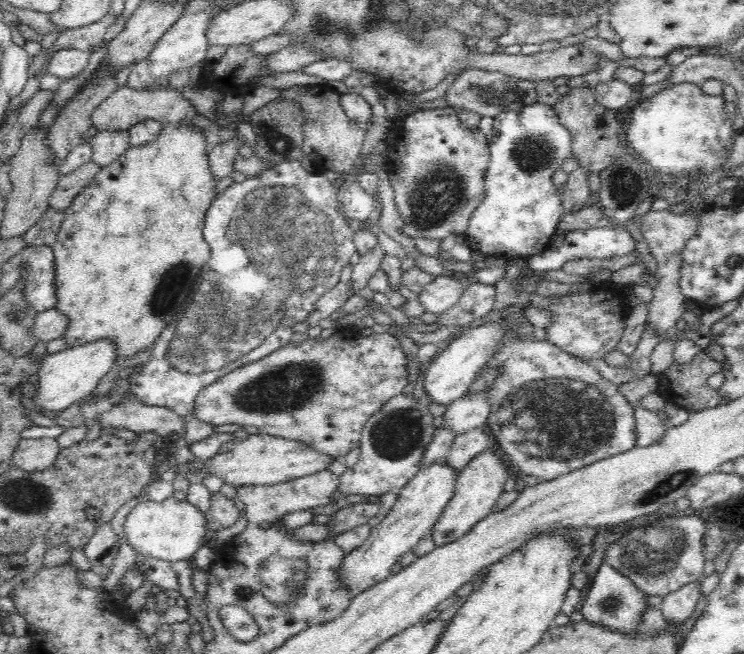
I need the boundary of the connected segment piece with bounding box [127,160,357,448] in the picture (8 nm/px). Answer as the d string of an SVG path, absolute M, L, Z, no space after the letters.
M284 161L278 164L276 168L268 169L262 174L248 178L244 182L236 182L228 186L222 193L218 193L216 198L208 207L204 219L204 241L210 246L210 260L201 268L200 274L194 281L191 293L185 301L182 311L175 317L170 326L162 331L158 340L152 348L150 360L144 364L143 373L130 376L132 387L127 391L132 393L134 398L150 406L159 406L172 409L176 414L184 416L186 443L189 446L214 433L214 428L210 423L193 416L194 402L198 393L207 388L216 380L226 376L229 372L243 367L248 363L256 362L279 347L289 344L289 340L294 333L292 326L296 322L302 322L308 316L310 311L314 310L318 299L329 290L332 290L340 281L340 272L342 268L350 262L350 256L357 252L354 243L354 231L348 225L348 218L339 210L338 191L332 187L333 184L321 174L321 171L312 169L308 164L302 164L300 161Z

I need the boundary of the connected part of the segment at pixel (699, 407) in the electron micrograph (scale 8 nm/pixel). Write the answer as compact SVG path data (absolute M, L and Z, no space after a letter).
M700 349L700 352L697 352L696 356L690 362L680 364L674 361L664 372L656 374L656 379L658 379L656 391L664 396L666 402L669 401L677 404L690 413L714 408L718 406L722 398L716 389L708 386L707 381L708 378L720 372L722 372L722 363L712 358L706 350Z

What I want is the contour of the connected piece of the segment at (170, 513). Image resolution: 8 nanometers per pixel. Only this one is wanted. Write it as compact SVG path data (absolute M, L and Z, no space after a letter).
M144 495L126 516L123 532L128 544L138 555L176 562L194 557L195 552L206 544L203 540L207 524L208 513L200 512L200 509L190 504L187 499L180 501L170 497L162 502L154 502Z

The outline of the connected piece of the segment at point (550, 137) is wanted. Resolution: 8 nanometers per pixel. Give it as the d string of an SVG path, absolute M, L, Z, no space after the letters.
M541 103L504 112L493 119L494 132L492 142L489 143L491 162L486 174L484 200L472 213L464 235L465 244L472 252L490 257L507 260L527 258L552 247L556 240L558 223L565 210L552 178L558 170L562 170L564 160L572 157L572 135L560 123L554 108Z

